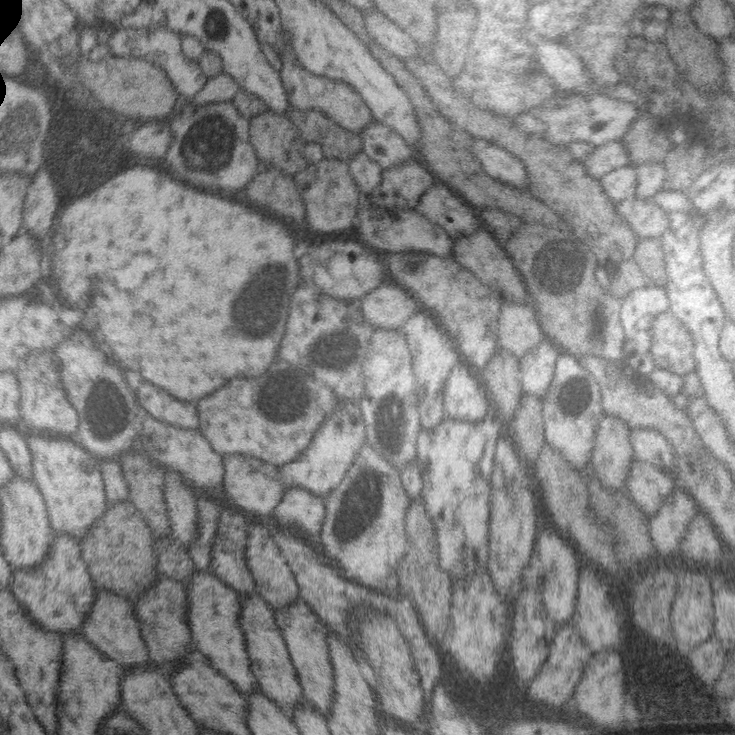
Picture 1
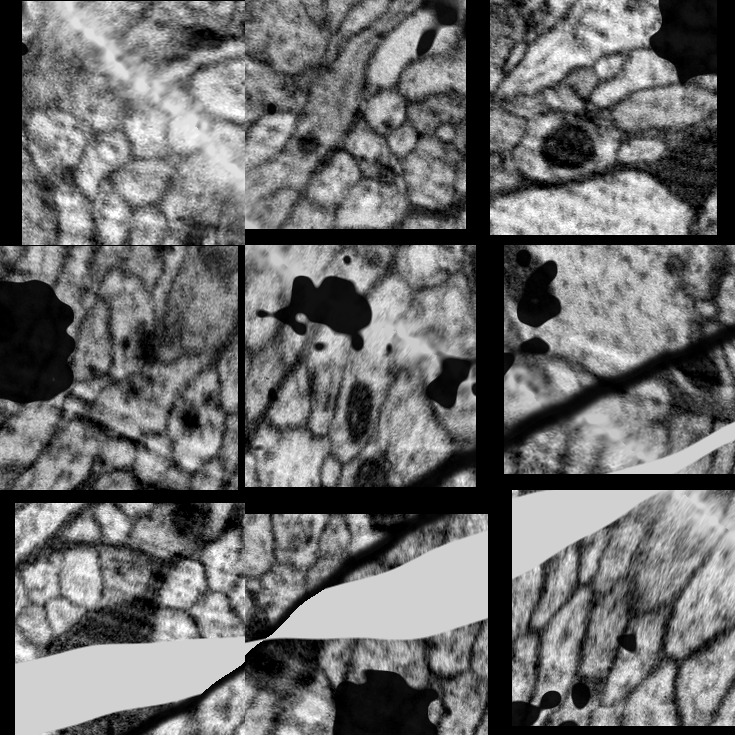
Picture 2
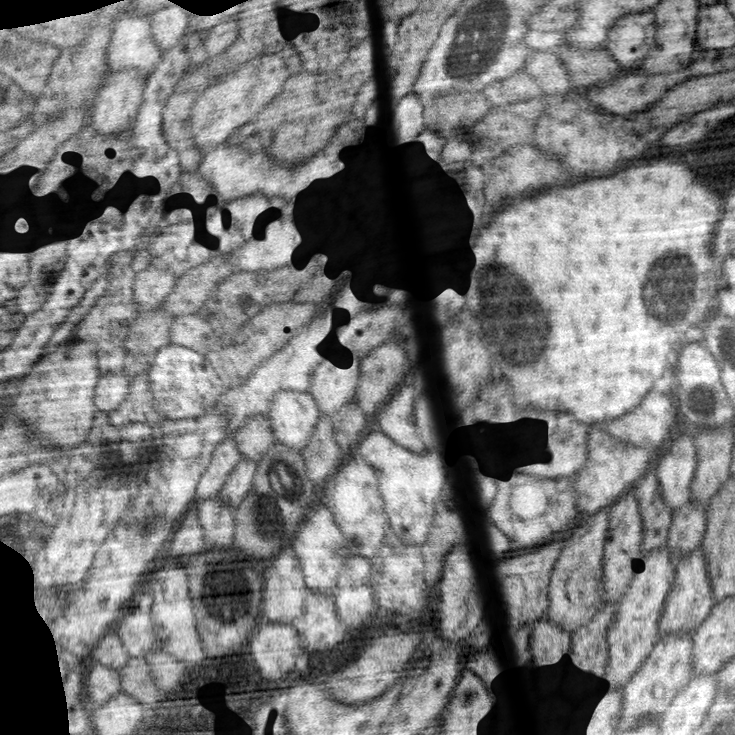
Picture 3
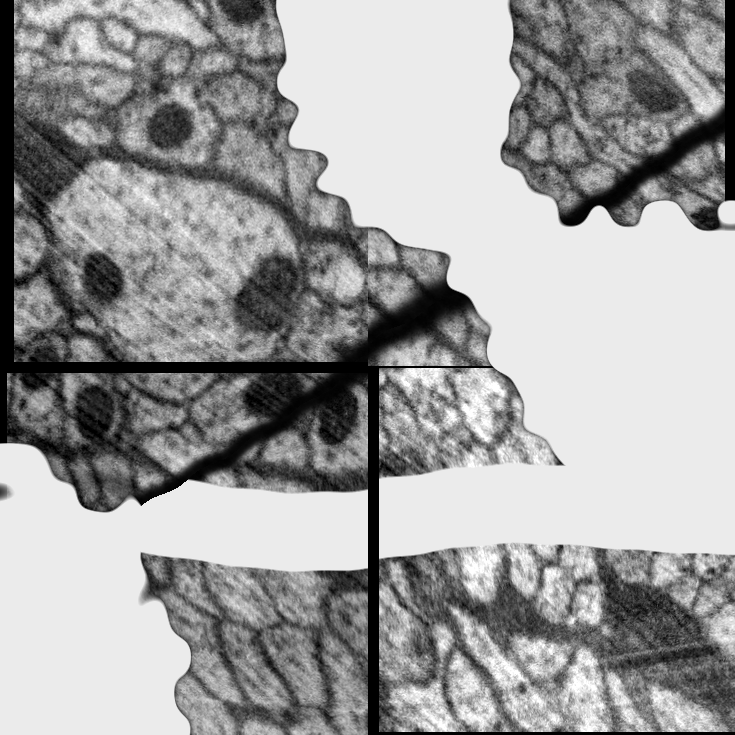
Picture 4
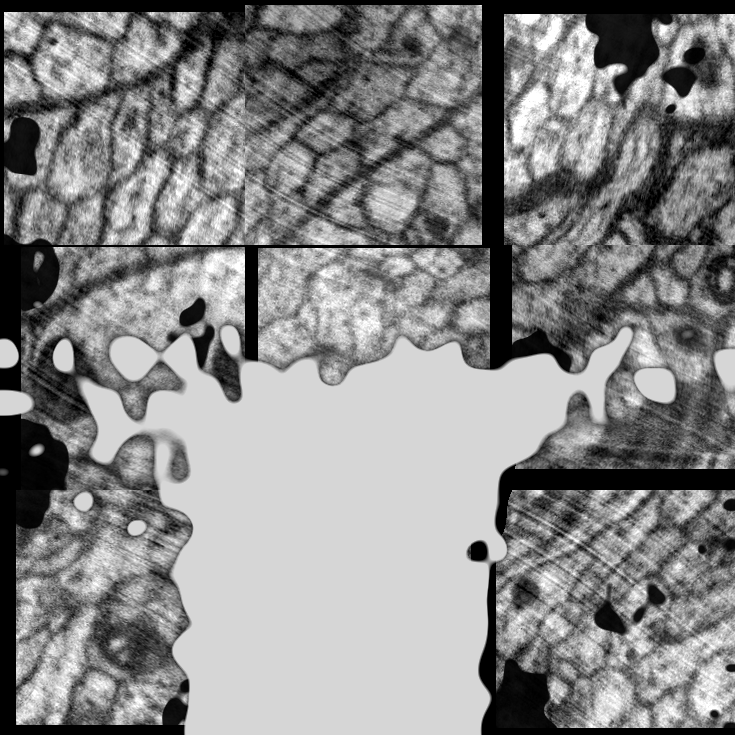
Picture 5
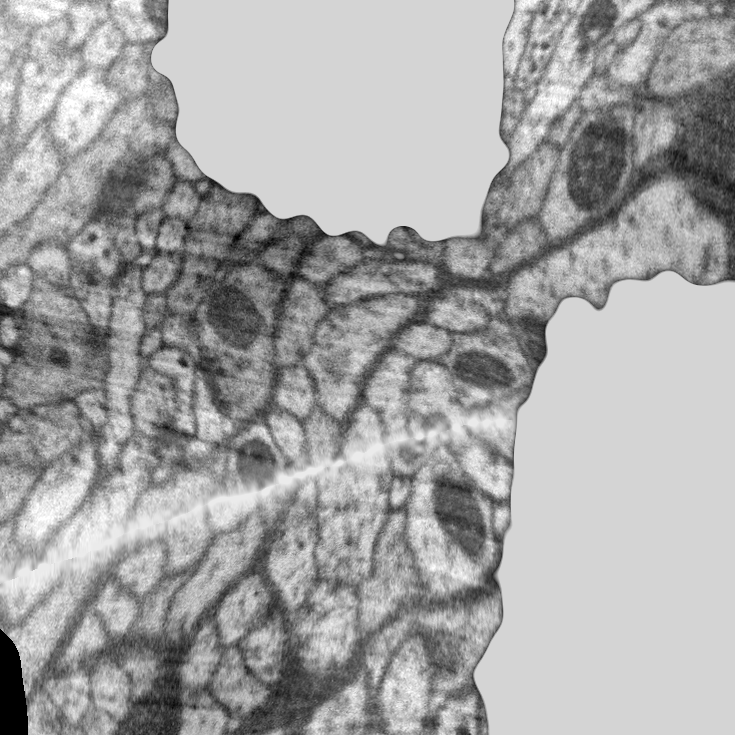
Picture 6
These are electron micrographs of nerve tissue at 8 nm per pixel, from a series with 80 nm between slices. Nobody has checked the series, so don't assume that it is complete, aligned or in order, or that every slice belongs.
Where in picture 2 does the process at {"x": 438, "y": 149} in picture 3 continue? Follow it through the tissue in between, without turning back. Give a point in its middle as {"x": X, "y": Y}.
{"x": 402, "y": 140}

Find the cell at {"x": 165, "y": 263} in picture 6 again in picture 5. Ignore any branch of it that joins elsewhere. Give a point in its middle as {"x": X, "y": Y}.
{"x": 682, "y": 503}

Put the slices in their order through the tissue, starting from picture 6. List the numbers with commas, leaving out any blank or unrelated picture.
6, 1, 2, 4, 5, 3

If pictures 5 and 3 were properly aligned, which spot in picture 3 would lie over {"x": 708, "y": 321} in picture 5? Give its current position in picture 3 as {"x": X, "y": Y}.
{"x": 245, "y": 569}

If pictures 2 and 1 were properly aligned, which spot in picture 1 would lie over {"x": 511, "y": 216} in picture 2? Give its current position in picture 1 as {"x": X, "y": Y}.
{"x": 239, "y": 230}

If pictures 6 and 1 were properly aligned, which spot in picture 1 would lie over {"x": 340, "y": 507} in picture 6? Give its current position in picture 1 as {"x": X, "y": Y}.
{"x": 471, "y": 488}

